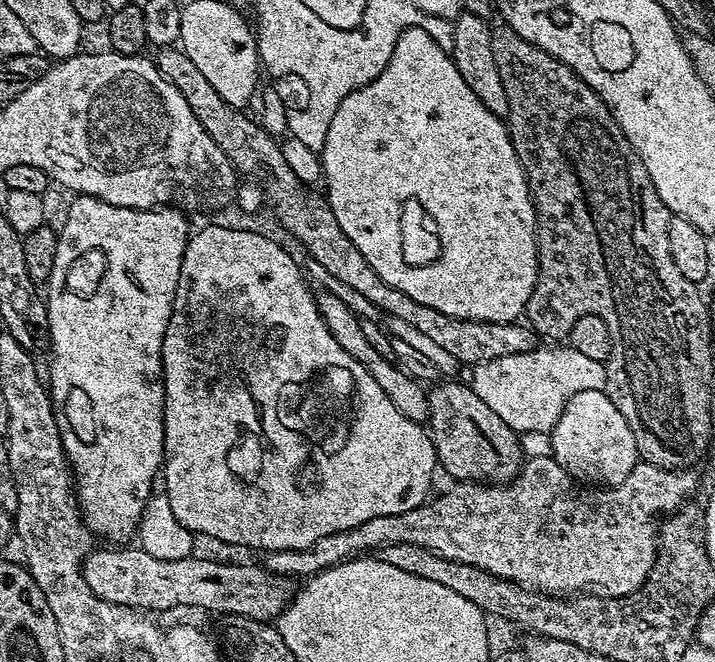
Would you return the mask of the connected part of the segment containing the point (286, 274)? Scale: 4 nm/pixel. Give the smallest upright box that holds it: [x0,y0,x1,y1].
[160,224,438,554]

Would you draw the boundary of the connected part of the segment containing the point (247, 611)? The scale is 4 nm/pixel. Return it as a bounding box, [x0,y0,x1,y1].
[83,548,296,623]

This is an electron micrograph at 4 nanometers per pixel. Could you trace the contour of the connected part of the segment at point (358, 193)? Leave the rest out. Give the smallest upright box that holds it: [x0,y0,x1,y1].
[322,27,536,324]

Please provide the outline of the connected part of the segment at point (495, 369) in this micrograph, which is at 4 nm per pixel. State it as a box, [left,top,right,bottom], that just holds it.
[470,348,605,433]

